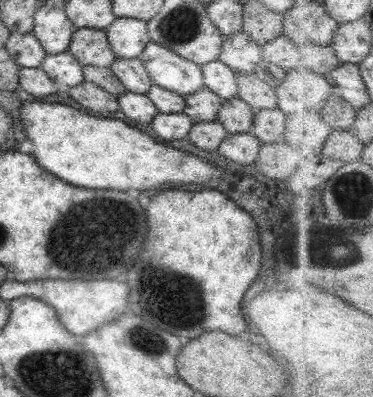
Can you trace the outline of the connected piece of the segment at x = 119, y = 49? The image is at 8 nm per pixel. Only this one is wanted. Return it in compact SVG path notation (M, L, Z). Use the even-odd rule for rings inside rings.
M116 17L105 31L115 57L137 59L150 42L146 22L139 19Z

